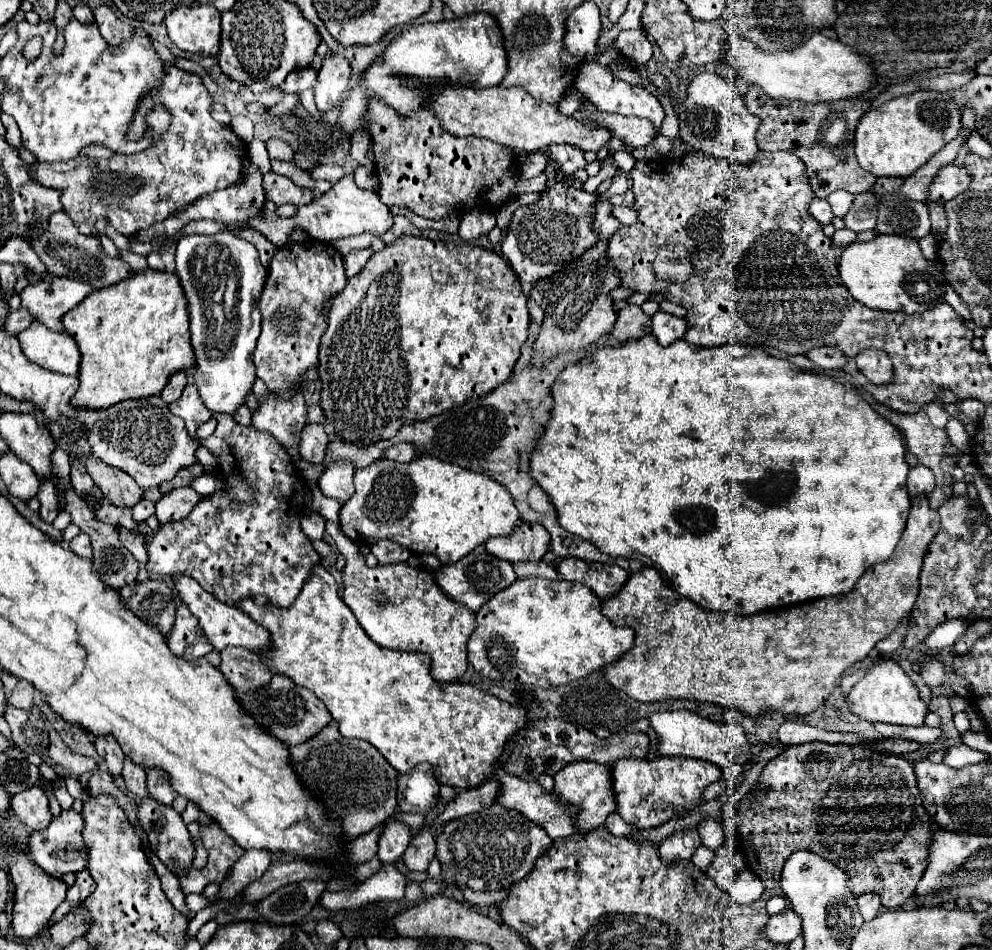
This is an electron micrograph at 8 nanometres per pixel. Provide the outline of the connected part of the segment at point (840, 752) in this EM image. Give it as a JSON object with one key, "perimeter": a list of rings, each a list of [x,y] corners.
{"perimeter":[[[811,742],[811,744],[797,744],[797,746],[787,746],[783,750],[783,754],[779,754],[777,758],[773,758],[761,772],[759,780],[753,789],[767,790],[763,796],[753,798],[753,800],[743,800],[737,804],[737,814],[733,814],[731,824],[737,830],[737,838],[739,838],[739,848],[741,854],[745,858],[745,864],[751,872],[755,872],[759,876],[759,880],[763,882],[765,888],[779,888],[779,880],[781,880],[781,870],[783,864],[787,862],[787,858],[791,856],[791,852],[797,850],[809,850],[815,852],[823,858],[827,858],[831,864],[839,866],[841,870],[845,870],[845,874],[849,874],[851,878],[851,894],[861,896],[867,892],[879,894],[881,896],[881,904],[889,910],[895,910],[899,906],[903,906],[917,890],[919,878],[923,876],[923,870],[927,868],[927,844],[931,844],[931,818],[927,816],[925,808],[923,808],[923,800],[917,788],[917,780],[915,780],[915,772],[909,760],[905,760],[903,756],[895,756],[895,754],[887,754],[881,750],[873,750],[867,746],[841,746],[841,744],[823,744],[823,742]]]}

